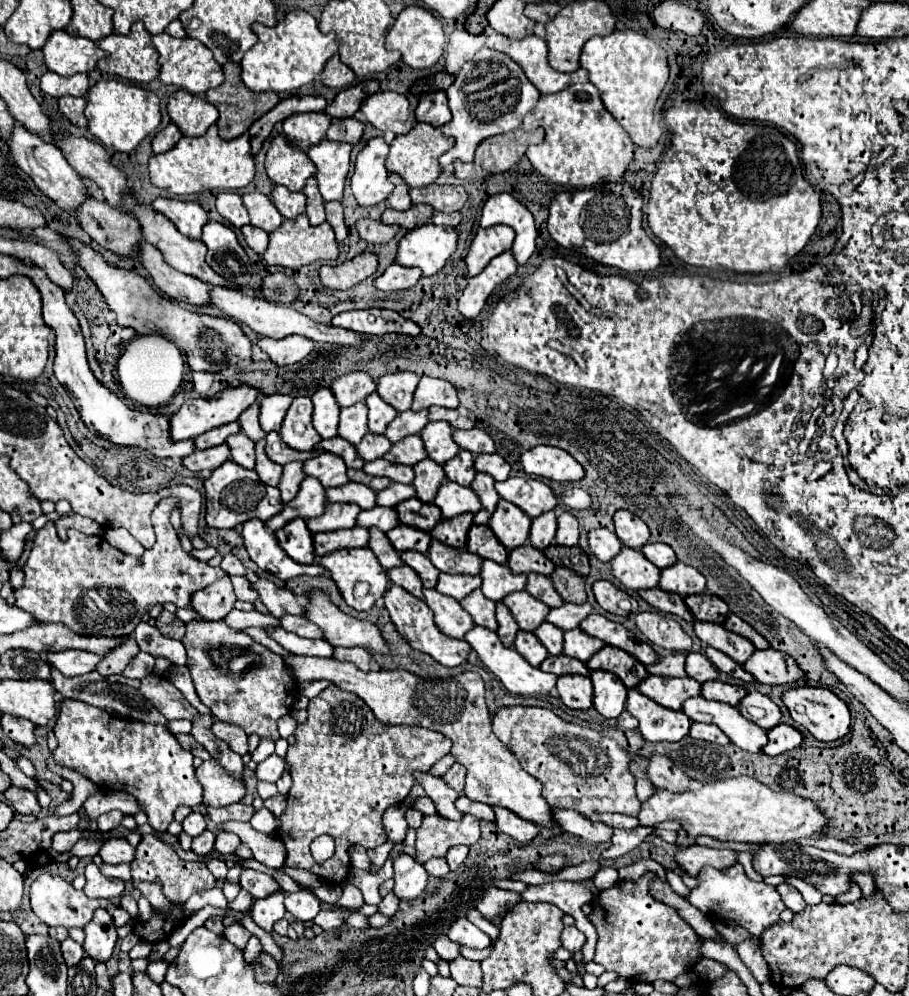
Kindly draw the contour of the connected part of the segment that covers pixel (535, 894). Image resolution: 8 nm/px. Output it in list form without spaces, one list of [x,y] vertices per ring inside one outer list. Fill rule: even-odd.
[[[591,879],[579,881],[579,883],[571,883],[571,881],[555,881],[555,883],[545,883],[539,887],[527,887],[527,891],[523,893],[525,901],[545,901],[545,903],[553,903],[559,909],[563,909],[565,913],[575,917],[575,927],[581,929],[581,933],[585,933],[587,937],[587,945],[581,949],[583,959],[581,963],[577,963],[577,971],[579,975],[585,975],[587,969],[585,965],[589,961],[593,961],[595,955],[595,943],[597,943],[597,933],[593,929],[593,925],[589,923],[589,919],[585,917],[585,913],[581,911],[583,903],[591,903],[593,897],[597,895],[597,887],[593,885]]]

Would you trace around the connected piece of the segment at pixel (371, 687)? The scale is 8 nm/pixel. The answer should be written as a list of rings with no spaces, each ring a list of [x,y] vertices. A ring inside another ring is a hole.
[[[289,655],[285,657],[285,667],[287,673],[297,681],[297,683],[307,683],[307,681],[319,681],[325,679],[333,685],[337,685],[343,691],[351,691],[359,695],[375,713],[375,717],[383,725],[417,725],[425,729],[435,729],[449,737],[453,741],[451,755],[455,757],[457,763],[461,763],[467,769],[467,781],[465,781],[465,795],[473,801],[481,801],[487,805],[499,805],[505,807],[519,817],[525,817],[537,825],[551,825],[551,807],[547,801],[541,797],[541,783],[531,777],[517,761],[517,757],[497,739],[497,735],[491,731],[491,715],[485,705],[485,689],[483,689],[483,679],[479,673],[461,673],[451,679],[421,679],[415,677],[407,671],[369,671],[363,673],[357,669],[353,663],[343,663],[335,659],[325,659],[325,657],[303,657],[303,655]]]

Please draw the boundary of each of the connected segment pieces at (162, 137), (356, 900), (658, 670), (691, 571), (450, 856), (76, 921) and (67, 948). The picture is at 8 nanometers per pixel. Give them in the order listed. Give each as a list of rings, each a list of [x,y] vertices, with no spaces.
[[[169,123],[153,139],[155,155],[149,159],[149,175],[151,175],[151,183],[155,187],[165,189],[171,195],[189,195],[189,193],[201,193],[207,189],[223,189],[223,191],[243,189],[253,181],[255,161],[253,161],[253,153],[251,153],[249,133],[243,133],[241,137],[225,141],[219,137],[217,125],[211,125],[211,129],[201,137],[193,137],[193,139],[191,137],[181,139],[181,137],[183,137],[181,131],[173,123]]]
[[[349,883],[349,885],[343,889],[343,897],[339,899],[337,905],[351,907],[351,909],[359,909],[363,903],[365,903],[365,901],[363,901],[363,893],[361,893],[361,889]]]
[[[671,653],[665,659],[659,659],[657,665],[649,665],[647,671],[651,675],[665,675],[665,677],[685,677],[685,653]]]
[[[675,563],[661,571],[661,589],[679,593],[681,597],[697,595],[705,591],[705,577],[691,565]]]
[[[457,845],[457,847],[451,847],[451,849],[449,849],[449,853],[447,853],[447,863],[449,863],[451,871],[457,871],[457,867],[459,867],[461,861],[463,861],[463,857],[467,857],[467,851],[469,851],[469,847],[465,847],[465,845]]]
[[[49,871],[41,873],[31,885],[31,909],[49,927],[85,929],[93,917],[93,911],[99,907],[107,909],[107,907],[111,907],[111,901],[109,899],[89,899],[83,891],[73,889],[71,883],[67,883],[65,879],[61,879],[55,873],[49,873]]]
[[[65,939],[65,941],[61,943],[61,951],[63,951],[63,959],[65,959],[67,965],[79,963],[79,961],[83,959],[83,955],[85,955],[83,947],[81,947],[79,943],[75,943],[73,939]]]

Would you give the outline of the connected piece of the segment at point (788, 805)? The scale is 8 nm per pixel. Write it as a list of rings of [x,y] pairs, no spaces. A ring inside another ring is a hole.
[[[733,777],[703,783],[697,789],[673,793],[669,789],[655,789],[655,793],[641,805],[641,825],[657,825],[663,821],[679,821],[691,835],[709,835],[723,841],[749,843],[781,843],[799,837],[819,837],[827,819],[807,799],[793,793],[777,793],[751,777]]]

